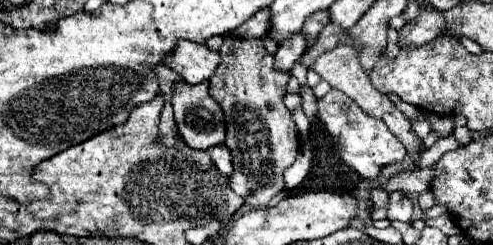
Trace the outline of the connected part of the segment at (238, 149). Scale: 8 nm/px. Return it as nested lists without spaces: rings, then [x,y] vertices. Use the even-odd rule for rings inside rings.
[[[226,35],[220,49],[220,65],[210,77],[210,97],[222,107],[226,119],[226,147],[232,153],[234,173],[230,175],[230,189],[238,193],[252,207],[268,207],[270,201],[282,193],[282,173],[292,165],[300,149],[300,133],[292,121],[292,113],[284,105],[286,85],[290,75],[274,69],[274,57],[264,49],[262,39],[236,39]]]

